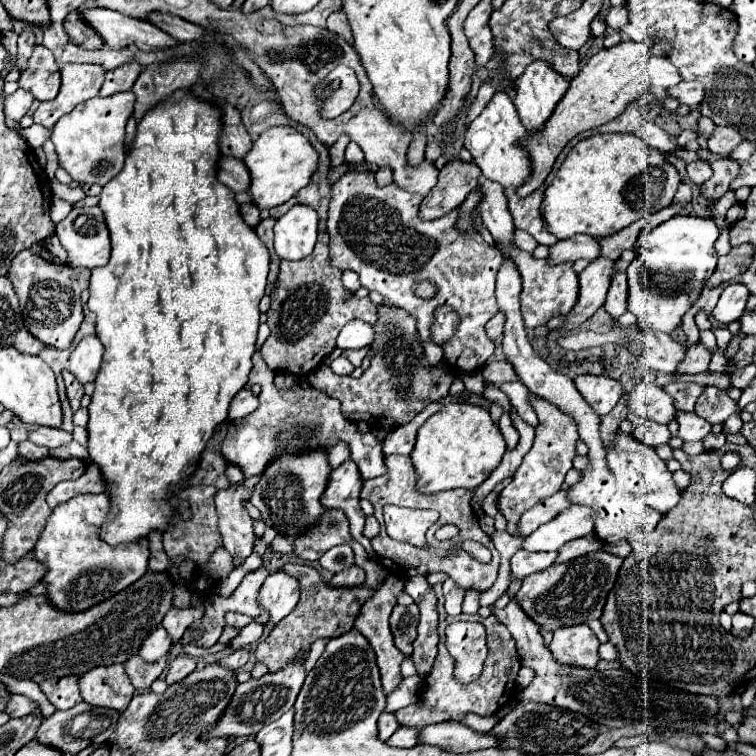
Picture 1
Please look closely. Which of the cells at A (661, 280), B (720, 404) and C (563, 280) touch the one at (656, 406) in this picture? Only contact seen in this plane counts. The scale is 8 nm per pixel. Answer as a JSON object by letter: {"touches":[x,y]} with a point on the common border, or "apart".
{"A":"apart","B":"apart","C":"apart"}

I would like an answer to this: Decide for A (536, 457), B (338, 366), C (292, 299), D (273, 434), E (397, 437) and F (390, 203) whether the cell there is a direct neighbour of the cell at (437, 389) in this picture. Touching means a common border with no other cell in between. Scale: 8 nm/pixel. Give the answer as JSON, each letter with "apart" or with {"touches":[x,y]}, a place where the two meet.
{"A":"apart","B":{"touches":[336,373]},"C":{"touches":[376,315]},"D":{"touches":[337,399]},"E":{"touches":[415,416]},"F":{"touches":[405,310]}}

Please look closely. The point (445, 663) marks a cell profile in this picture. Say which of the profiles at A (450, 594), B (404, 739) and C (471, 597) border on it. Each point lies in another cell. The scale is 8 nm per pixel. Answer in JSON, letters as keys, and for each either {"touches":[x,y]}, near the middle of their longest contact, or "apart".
{"A":{"touches":[443,603]},"B":{"touches":[410,725]},"C":{"touches":[469,613]}}

